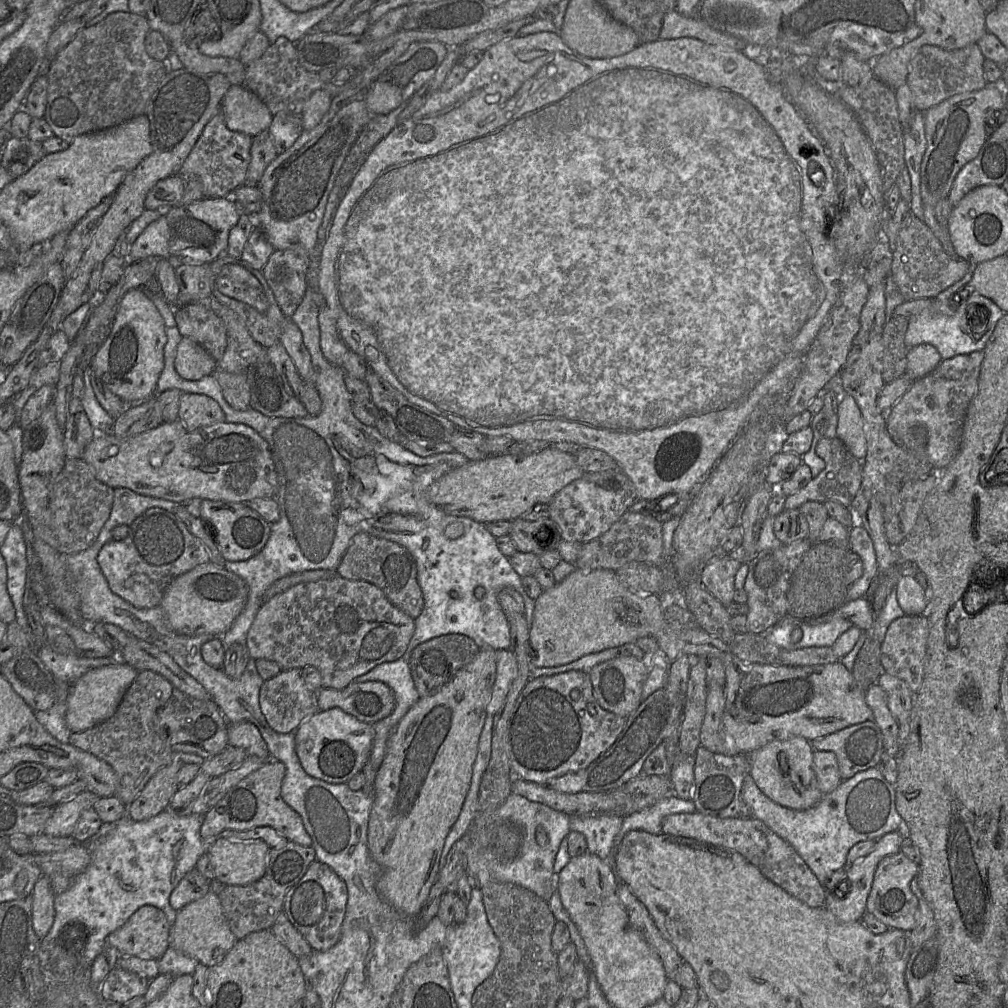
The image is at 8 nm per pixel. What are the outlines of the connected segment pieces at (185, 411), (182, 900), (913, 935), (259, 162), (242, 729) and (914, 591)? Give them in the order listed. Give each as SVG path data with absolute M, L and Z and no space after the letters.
M193 393L180 396L177 419L189 430L226 422L223 410L214 399Z
M193 868L172 891L171 906L180 911L187 904L204 897L210 890L211 880L206 878L197 868Z
M916 878L911 881L910 888L918 899L918 909L915 913L916 925L909 932L912 948L915 949L936 936L937 924L934 913L924 899Z
M268 130L252 137L251 161L244 185L258 187L266 168L277 157L274 141Z
M248 721L229 723L227 737L230 746L244 749L248 756L270 759L268 746L253 723Z
M903 573L895 587L899 606L905 615L921 615L928 611L924 589L915 580L914 573Z

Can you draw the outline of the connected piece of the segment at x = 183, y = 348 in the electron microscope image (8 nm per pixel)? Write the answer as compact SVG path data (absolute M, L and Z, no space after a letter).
M182 337L177 345L174 366L186 380L199 380L216 370L216 363L203 346L188 337Z

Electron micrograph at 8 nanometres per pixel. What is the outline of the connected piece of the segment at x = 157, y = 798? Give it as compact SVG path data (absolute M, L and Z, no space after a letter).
M174 753L174 760L167 766L159 769L149 779L138 796L130 804L126 805L126 815L134 821L143 821L159 814L169 807L172 797L178 790L176 777L182 764L183 762L175 759Z

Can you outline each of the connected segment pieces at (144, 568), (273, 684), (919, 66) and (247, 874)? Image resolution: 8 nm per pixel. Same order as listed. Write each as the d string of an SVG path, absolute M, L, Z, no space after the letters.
M160 507L147 509L128 525L129 534L123 540L110 540L102 546L97 562L111 591L136 608L160 605L168 585L194 567L210 562L205 545L179 519Z
M298 668L282 670L275 677L265 681L260 690L259 703L270 727L282 734L295 731L302 722L319 711L318 691L306 685L302 669Z
M977 44L952 51L930 45L922 46L910 60L907 76L914 108L925 113L952 96L983 89L987 85L984 60Z
M217 837L206 846L215 879L225 885L247 885L259 880L266 872L269 852L270 846L262 839Z

